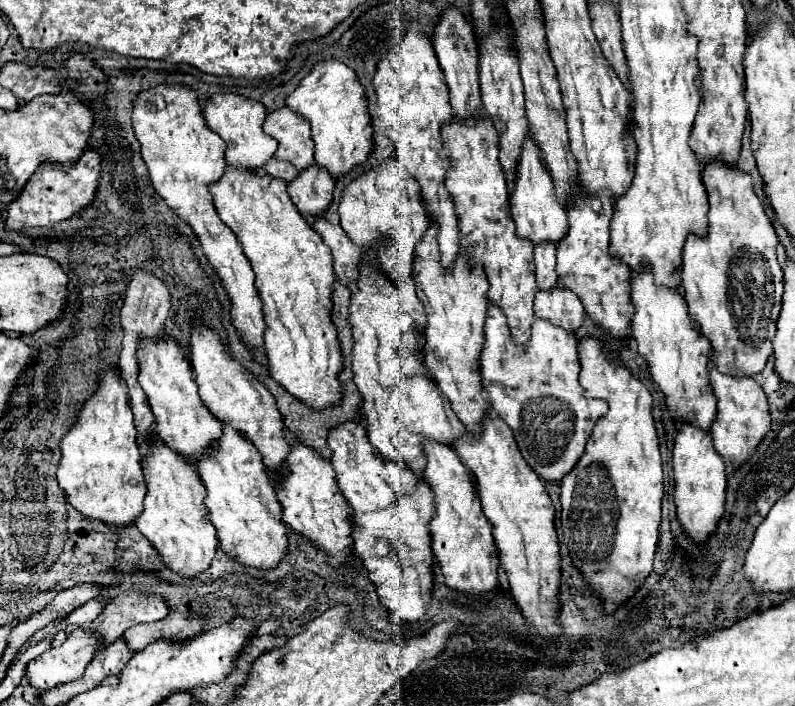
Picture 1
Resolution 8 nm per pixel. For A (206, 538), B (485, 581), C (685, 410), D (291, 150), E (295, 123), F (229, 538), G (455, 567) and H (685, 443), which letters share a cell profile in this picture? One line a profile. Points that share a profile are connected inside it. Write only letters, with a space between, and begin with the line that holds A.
A
B G
C
D E
F
H

